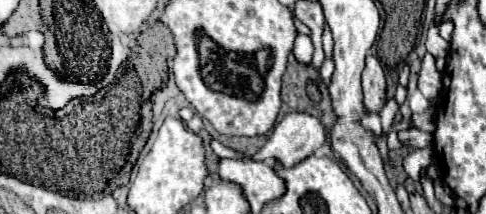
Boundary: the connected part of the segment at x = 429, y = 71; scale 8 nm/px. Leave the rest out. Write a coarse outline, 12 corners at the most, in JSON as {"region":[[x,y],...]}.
{"region":[[425,54],[419,90],[429,100],[441,92],[435,58]]}

